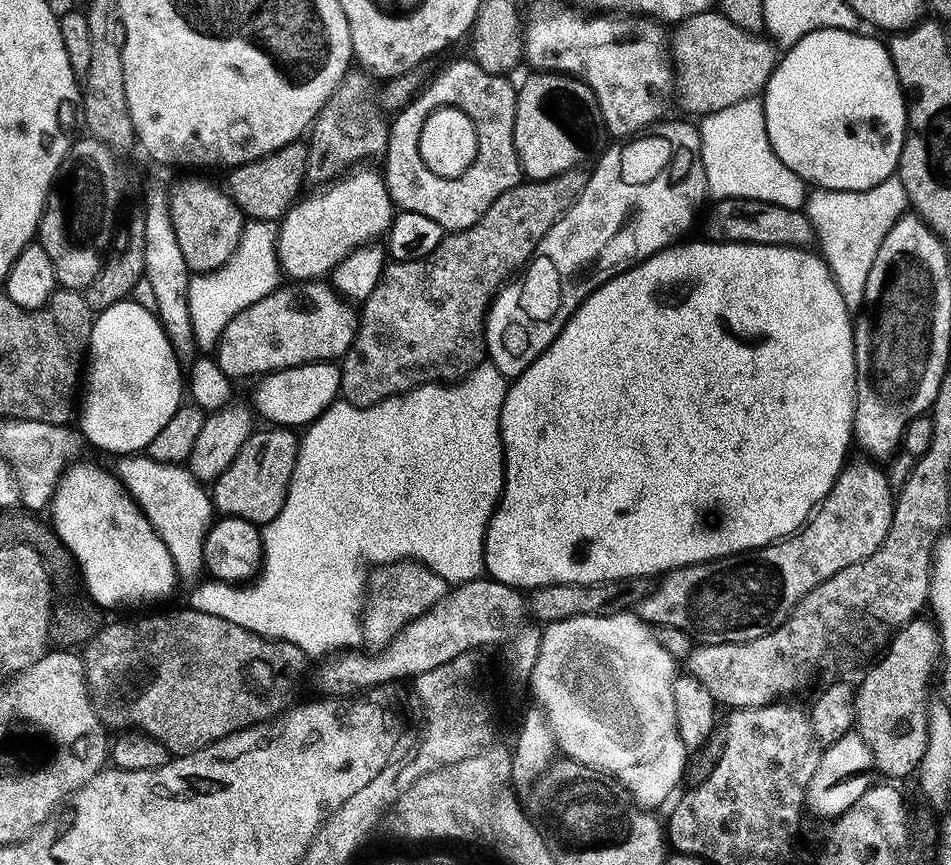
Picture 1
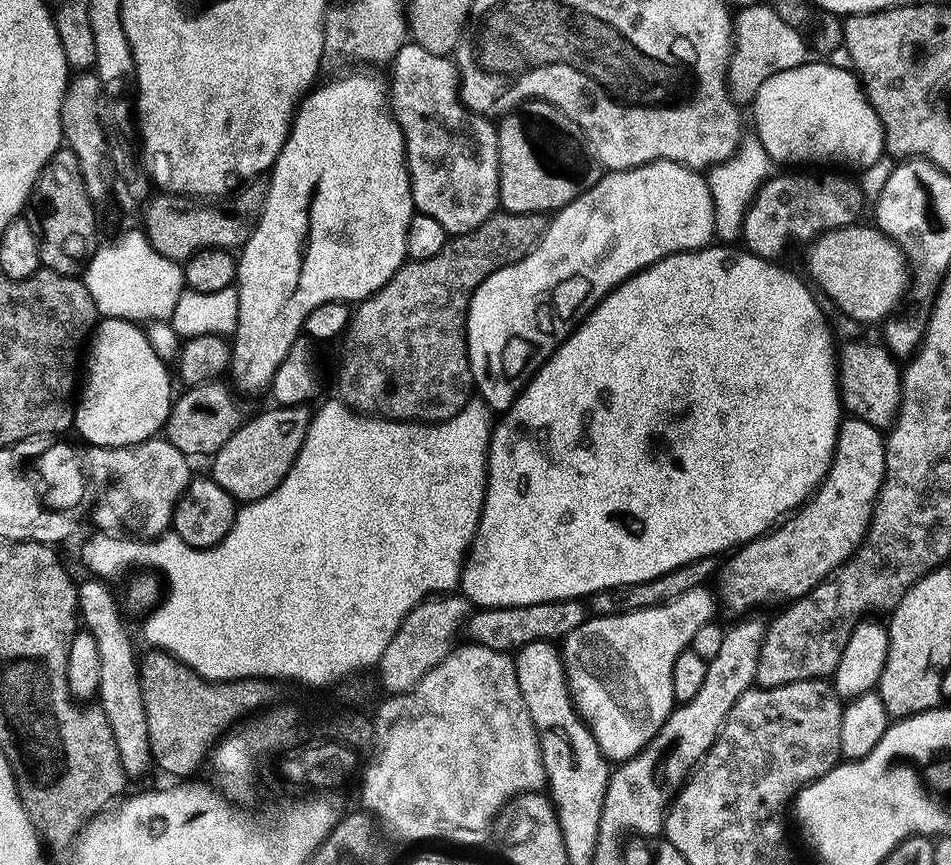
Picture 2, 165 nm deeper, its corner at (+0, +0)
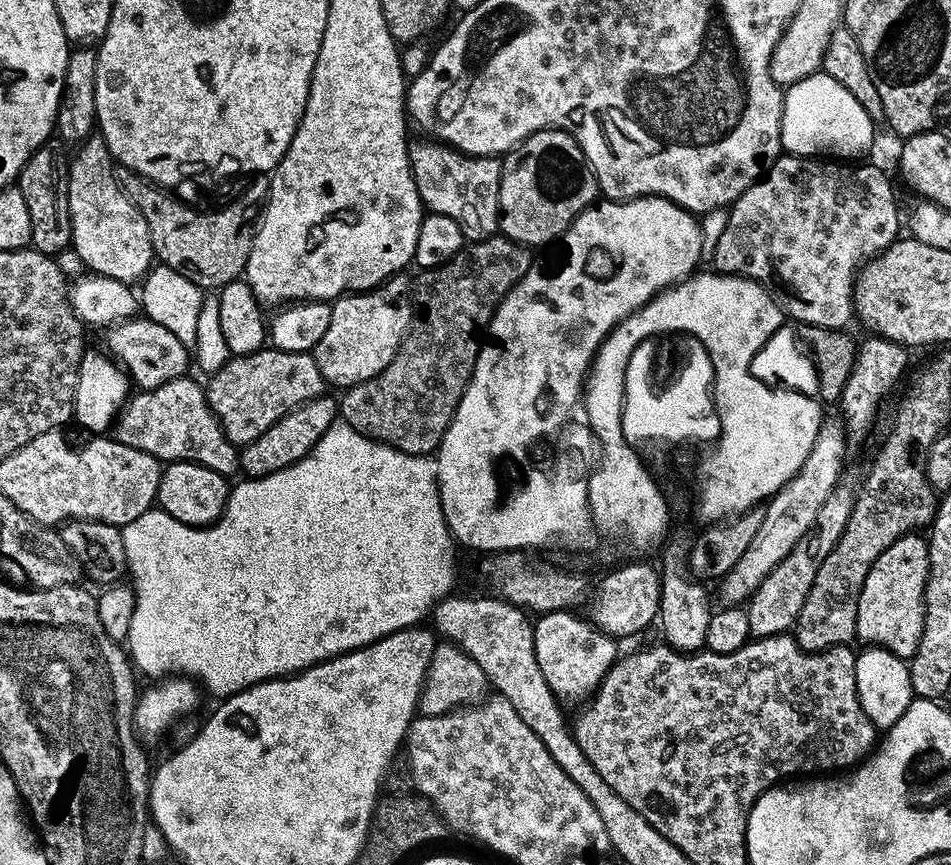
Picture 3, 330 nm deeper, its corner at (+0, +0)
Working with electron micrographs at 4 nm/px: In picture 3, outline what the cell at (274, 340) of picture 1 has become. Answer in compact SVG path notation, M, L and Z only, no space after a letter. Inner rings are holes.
M133 318L109 327L108 348L117 364L128 373L137 389L147 390L162 386L172 379L183 377L190 368L190 348L166 330L165 327L147 318Z

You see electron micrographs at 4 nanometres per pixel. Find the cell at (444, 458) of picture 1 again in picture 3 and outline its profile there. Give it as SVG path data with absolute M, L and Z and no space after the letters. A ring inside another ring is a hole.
M338 418L330 426L330 430L326 430L326 434L322 434L322 438L318 438L318 442L312 447L311 452L307 452L298 462L294 462L290 466L286 466L282 470L278 470L269 476L244 478L241 479L241 481L241 484L233 483L231 485L228 493L228 501L224 507L224 513L220 515L220 519L217 520L215 524L209 524L207 528L191 528L189 524L178 522L178 518L174 518L162 510L149 510L146 514L134 518L134 522L123 525L122 542L126 546L126 558L128 559L130 580L136 590L134 618L130 618L130 630L128 631L126 648L130 653L130 659L133 665L135 665L139 671L141 668L146 675L156 676L152 678L168 678L175 674L185 678L191 678L203 685L205 689L208 687L214 695L220 696L216 698L227 698L234 694L238 694L242 690L246 690L250 686L260 684L263 680L278 680L297 674L303 674L308 668L313 668L315 664L321 664L323 660L332 660L335 656L344 656L348 652L364 648L367 644L373 644L375 640L386 638L390 634L402 631L404 628L415 628L423 621L420 620L423 616L425 619L425 617L432 612L435 605L453 591L452 583L456 580L455 564L456 551L458 551L458 548L452 539L452 531L448 529L448 523L446 522L444 511L440 505L440 488L436 485L436 466L428 456L407 456L402 450L392 448L388 444L382 444L370 438L366 438L362 434L358 434L358 430L354 430L345 420Z

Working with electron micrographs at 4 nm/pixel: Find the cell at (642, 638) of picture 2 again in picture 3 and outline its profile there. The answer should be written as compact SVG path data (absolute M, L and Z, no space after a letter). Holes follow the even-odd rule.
M825 419L798 474L794 474L794 478L790 478L790 482L786 482L786 486L782 486L782 490L778 490L767 501L762 526L758 529L758 534L754 534L746 554L742 554L742 558L734 562L731 570L720 577L718 587L721 605L740 606L751 600L758 586L762 586L766 574L770 574L770 570L774 570L774 566L778 566L778 562L782 562L782 558L786 558L786 554L794 550L798 538L802 538L802 534L806 534L806 530L814 526L818 510L822 510L826 498L830 498L832 489L841 481L840 466L844 462L844 448L846 449L846 433L843 423L839 419Z

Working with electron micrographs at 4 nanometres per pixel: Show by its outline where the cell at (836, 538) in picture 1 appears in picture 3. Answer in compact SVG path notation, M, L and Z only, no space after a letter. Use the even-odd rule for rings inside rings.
M875 334L860 340L856 350L856 360L852 363L852 373L846 382L844 392L840 395L838 407L839 415L846 433L849 445L860 444L868 436L872 423L876 420L876 411L880 408L880 399L892 388L892 383L903 374L907 364L909 349L903 344L896 344L893 340L886 340Z

